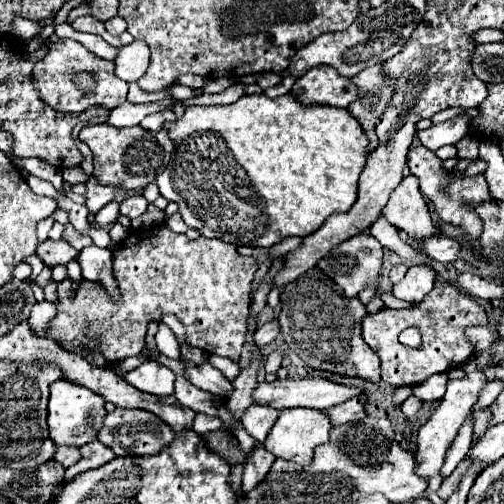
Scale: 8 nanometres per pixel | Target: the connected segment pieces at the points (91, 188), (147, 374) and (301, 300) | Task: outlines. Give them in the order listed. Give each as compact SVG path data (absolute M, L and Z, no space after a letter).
M90 177L86 181L86 207L90 209L90 213L100 211L106 203L110 203L118 193L124 193L124 187L104 187L98 183L98 179Z
M152 359L144 361L140 367L126 373L124 379L130 385L134 385L138 391L152 393L158 397L174 393L174 373L168 367L164 367Z
M318 267L308 269L296 283L282 289L282 313L278 317L286 345L308 365L322 371L340 375L358 375L364 379L380 381L380 359L370 351L362 339L362 319L366 307L354 297L348 299L328 275Z

